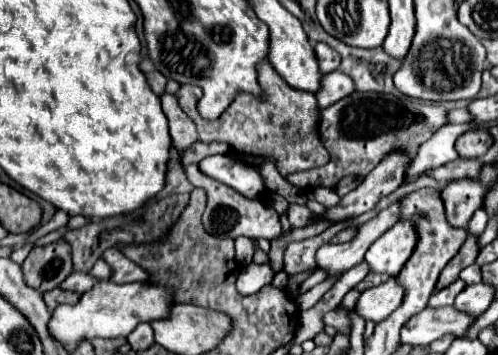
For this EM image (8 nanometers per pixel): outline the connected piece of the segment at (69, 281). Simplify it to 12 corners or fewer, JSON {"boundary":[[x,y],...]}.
{"boundary":[[72,273],[60,287],[86,293],[96,279],[90,273]]}

